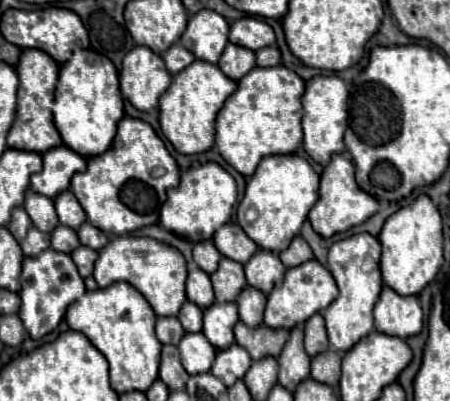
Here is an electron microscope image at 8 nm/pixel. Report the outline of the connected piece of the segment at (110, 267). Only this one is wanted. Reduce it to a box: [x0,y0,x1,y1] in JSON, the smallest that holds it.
[94,237,186,317]

